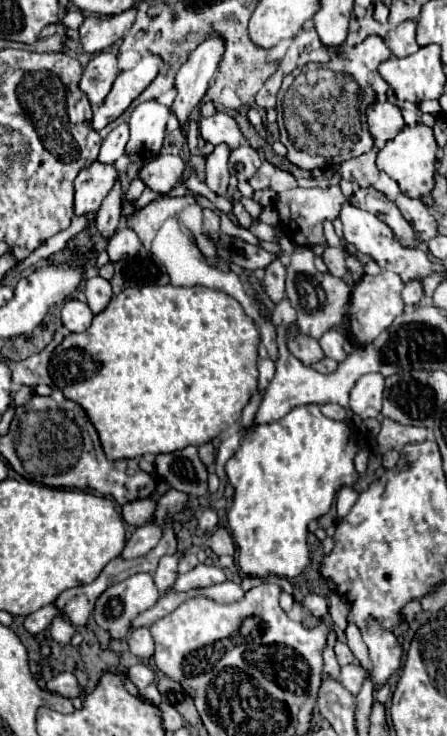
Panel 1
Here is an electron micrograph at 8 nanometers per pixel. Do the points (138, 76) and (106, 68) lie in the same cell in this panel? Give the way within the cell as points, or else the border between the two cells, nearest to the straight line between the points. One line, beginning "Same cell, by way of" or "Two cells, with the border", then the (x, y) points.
Two cells, with the border (93, 109), (100, 107), (105, 102), (120, 71)

